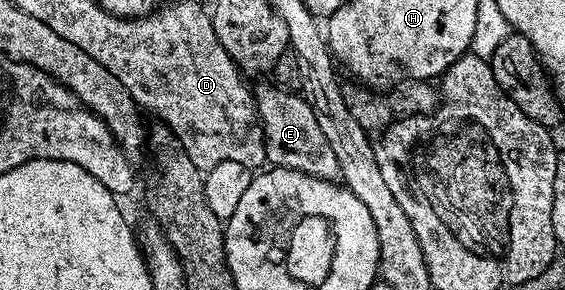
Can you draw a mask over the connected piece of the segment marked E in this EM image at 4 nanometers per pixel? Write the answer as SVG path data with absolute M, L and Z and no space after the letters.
M274 84L256 90L258 120L266 139L266 156L275 167L314 174L314 158L327 157L328 154L326 137L324 132L320 132L320 124L316 124L314 110L306 103L305 97L298 92L289 92L289 89Z

